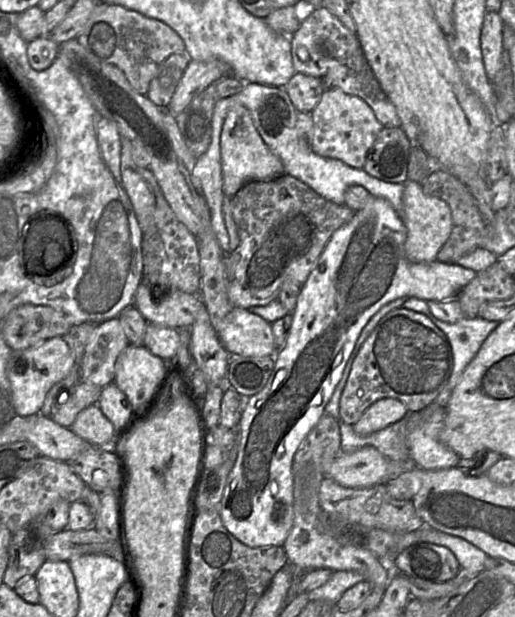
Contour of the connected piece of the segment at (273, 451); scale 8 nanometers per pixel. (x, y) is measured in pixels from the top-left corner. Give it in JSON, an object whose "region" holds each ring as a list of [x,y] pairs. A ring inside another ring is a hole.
{"region":[[[372,198],[371,201],[367,203],[362,209],[355,212],[354,216],[349,222],[338,228],[332,234],[317,263],[311,270],[307,280],[301,286],[295,309],[292,312],[292,325],[289,336],[285,346],[283,348],[279,348],[274,355],[275,365],[266,385],[259,393],[244,399],[244,409],[237,429],[238,454],[235,464],[227,477],[223,496],[219,504],[219,514],[223,525],[236,539],[238,539],[243,544],[249,547],[264,547],[273,545],[283,546],[283,543],[285,542],[285,539],[287,538],[293,526],[294,520],[292,464],[295,452],[297,451],[304,438],[318,423],[323,414],[325,414],[325,407],[330,400],[337,384],[339,383],[345,365],[354,349],[356,341],[369,319],[384,305],[401,297],[416,297],[424,301],[450,300],[456,297],[458,292],[476,277],[477,272],[473,271],[472,269],[464,268],[458,264],[446,264],[438,261],[422,263],[410,262],[405,256],[405,239],[405,225],[393,206],[383,198]]]}

